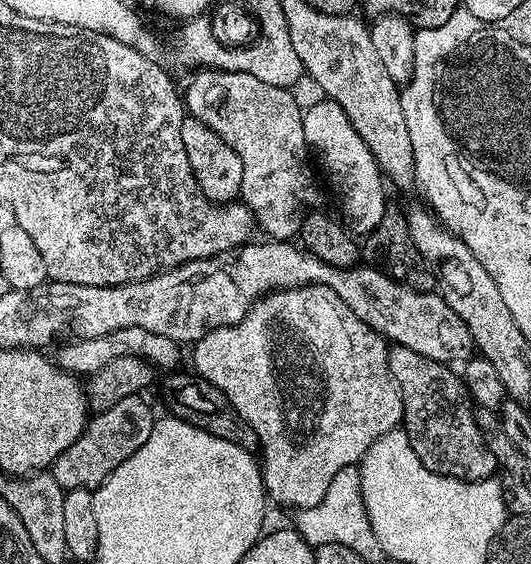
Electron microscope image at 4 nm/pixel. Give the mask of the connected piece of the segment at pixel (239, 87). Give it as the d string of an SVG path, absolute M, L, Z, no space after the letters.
M207 68L195 71L191 76L194 77L190 85L184 88L185 111L212 126L212 130L240 154L240 163L244 165L241 203L254 211L257 227L261 231L263 228L270 240L293 241L301 233L306 213L315 207L314 199L318 196L314 189L312 156L304 138L303 105L298 105L291 89L268 86L268 82L260 82L253 72L219 72L216 68Z

